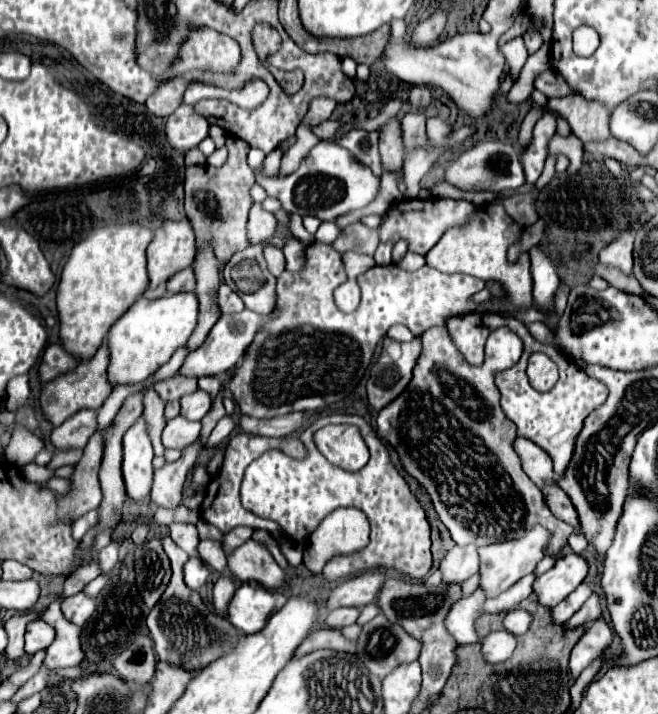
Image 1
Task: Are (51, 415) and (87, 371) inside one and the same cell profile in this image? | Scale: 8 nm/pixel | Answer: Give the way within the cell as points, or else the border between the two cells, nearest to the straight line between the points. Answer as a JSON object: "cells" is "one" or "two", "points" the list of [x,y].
{"cells":"one","points":[[69,393]]}

